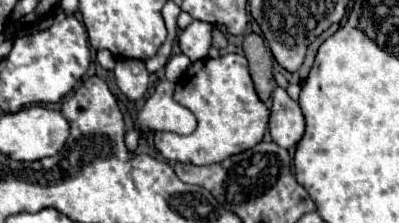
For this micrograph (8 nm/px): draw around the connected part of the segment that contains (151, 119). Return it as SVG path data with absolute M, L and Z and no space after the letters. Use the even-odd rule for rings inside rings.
M161 80L155 92L145 100L143 108L137 114L135 130L141 138L147 138L149 132L177 132L177 134L191 134L197 126L193 114L173 100L175 84L169 80Z

